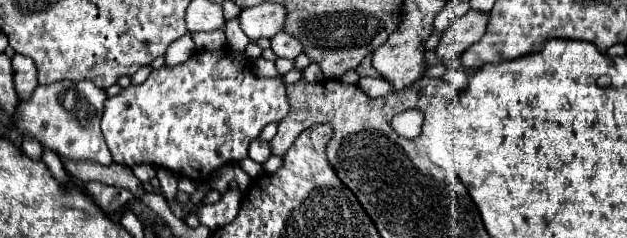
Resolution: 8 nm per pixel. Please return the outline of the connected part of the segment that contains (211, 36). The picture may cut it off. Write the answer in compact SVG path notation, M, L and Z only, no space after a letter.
M223 30L194 33L193 41L195 41L198 51L215 51L226 45L226 37Z

